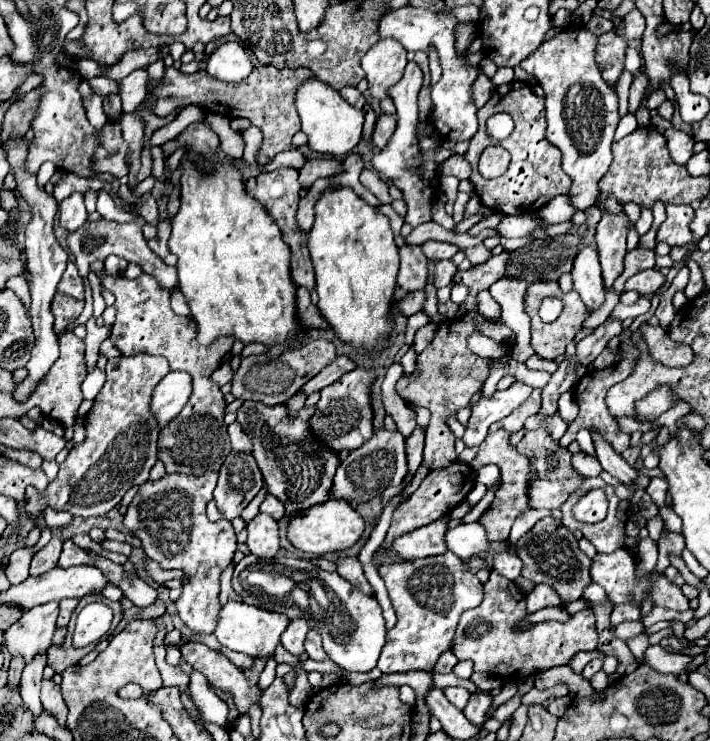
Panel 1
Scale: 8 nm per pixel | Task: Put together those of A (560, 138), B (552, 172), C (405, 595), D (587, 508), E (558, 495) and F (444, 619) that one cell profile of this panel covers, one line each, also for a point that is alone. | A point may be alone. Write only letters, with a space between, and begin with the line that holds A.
A
B
C F
D
E

